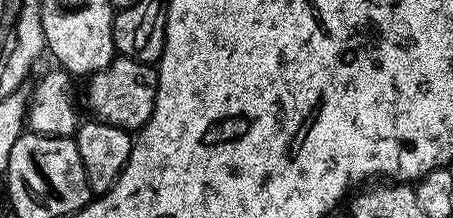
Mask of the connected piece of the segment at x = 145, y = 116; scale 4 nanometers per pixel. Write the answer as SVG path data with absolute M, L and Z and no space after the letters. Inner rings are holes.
M116 55L101 70L97 70L86 81L87 104L91 107L90 115L97 120L104 120L118 128L138 130L151 120L157 102L159 73L152 65L142 64L133 58Z

